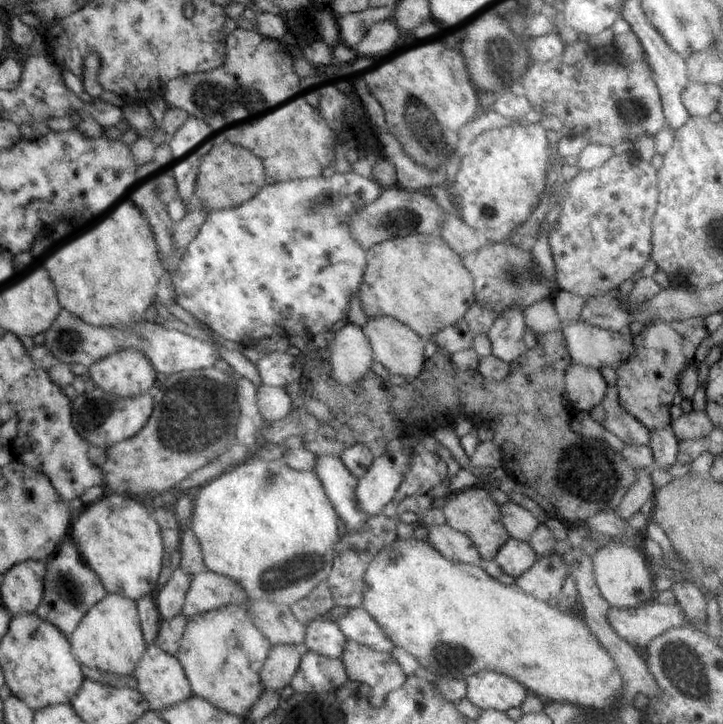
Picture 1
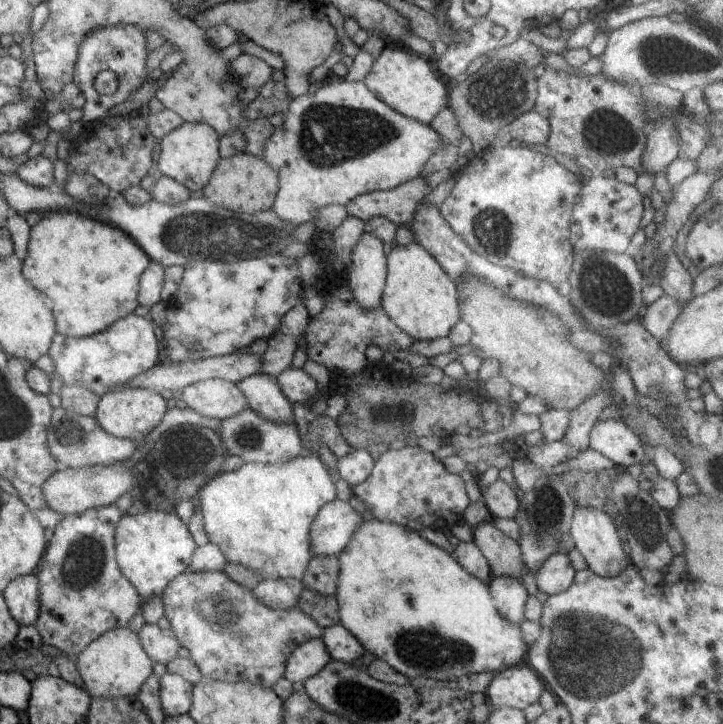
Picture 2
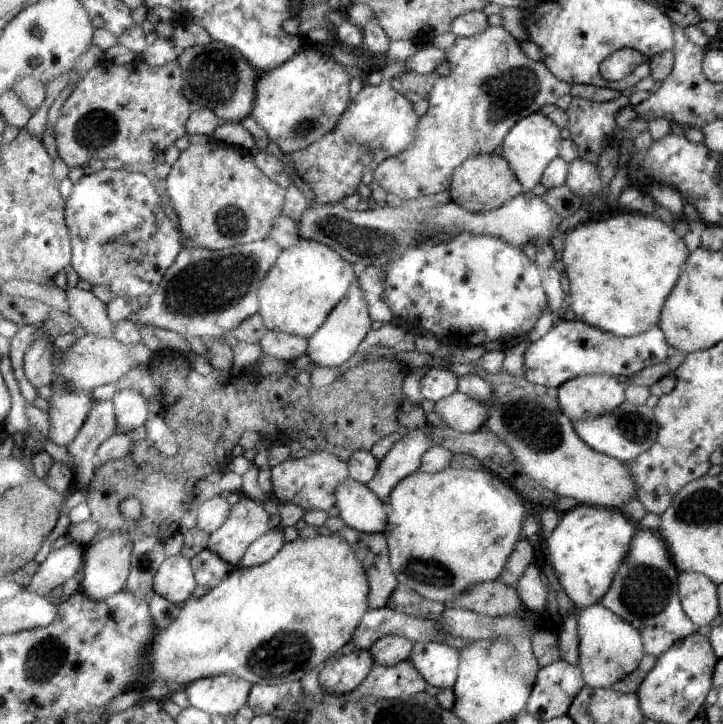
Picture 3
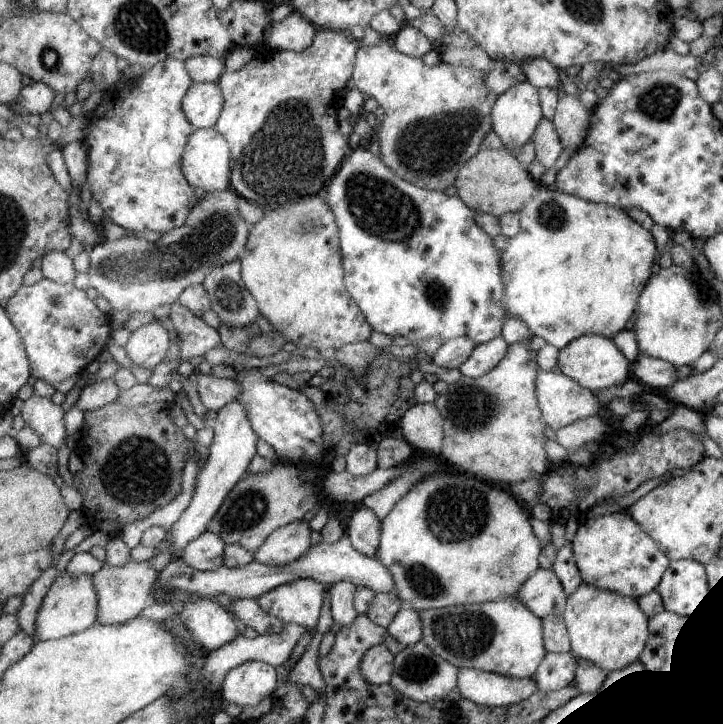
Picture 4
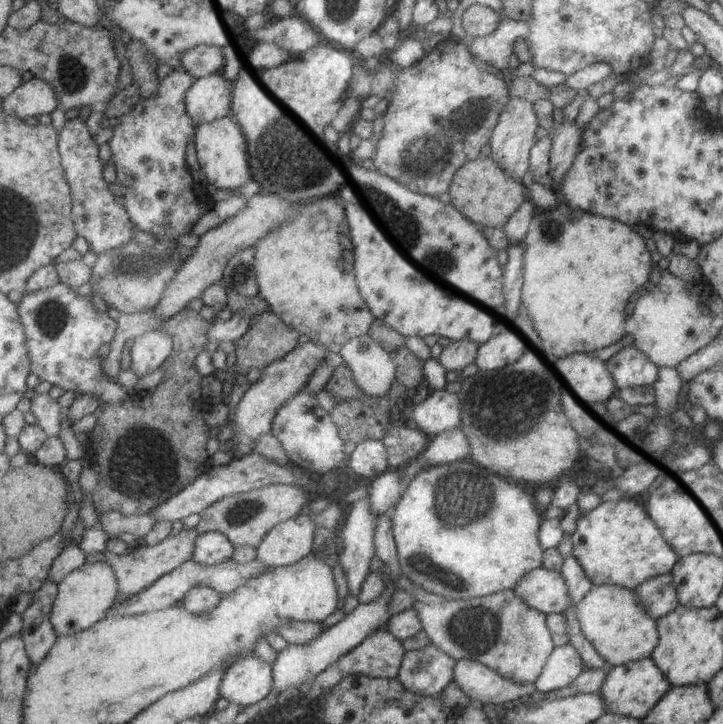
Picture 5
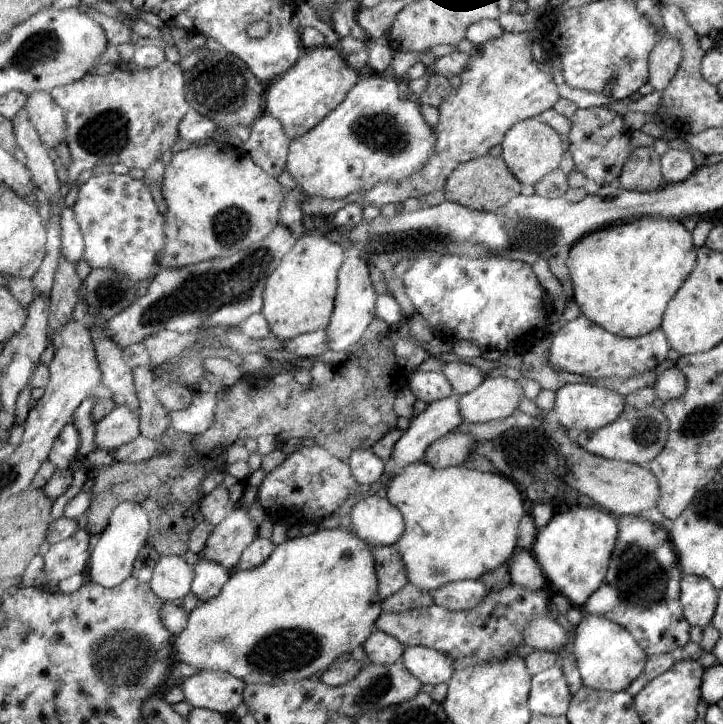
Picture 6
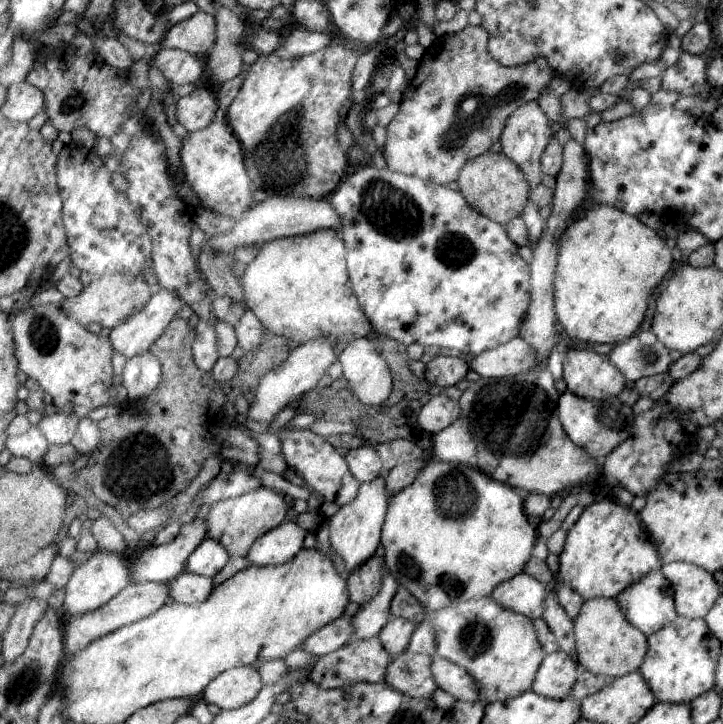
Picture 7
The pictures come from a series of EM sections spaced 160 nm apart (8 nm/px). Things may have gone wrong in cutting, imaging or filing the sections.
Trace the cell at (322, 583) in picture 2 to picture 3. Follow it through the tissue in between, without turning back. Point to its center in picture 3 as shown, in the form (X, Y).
(374, 549)

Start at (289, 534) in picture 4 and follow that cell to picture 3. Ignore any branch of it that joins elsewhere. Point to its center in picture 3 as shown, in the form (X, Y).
(269, 546)

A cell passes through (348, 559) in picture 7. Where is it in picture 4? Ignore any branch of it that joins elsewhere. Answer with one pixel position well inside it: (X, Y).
(342, 602)

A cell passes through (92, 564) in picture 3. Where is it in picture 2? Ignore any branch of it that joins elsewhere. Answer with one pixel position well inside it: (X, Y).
(592, 534)

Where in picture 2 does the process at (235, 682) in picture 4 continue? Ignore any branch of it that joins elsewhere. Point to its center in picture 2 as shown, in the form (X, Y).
(517, 687)

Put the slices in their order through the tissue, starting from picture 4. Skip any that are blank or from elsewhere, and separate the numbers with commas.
4, 5, 7, 1, 3, 6, 2

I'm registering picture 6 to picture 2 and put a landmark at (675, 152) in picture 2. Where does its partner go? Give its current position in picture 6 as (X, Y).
(47, 152)

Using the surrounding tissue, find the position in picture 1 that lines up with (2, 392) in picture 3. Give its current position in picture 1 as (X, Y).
(718, 389)

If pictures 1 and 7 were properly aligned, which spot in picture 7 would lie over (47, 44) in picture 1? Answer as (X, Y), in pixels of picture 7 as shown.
(678, 38)

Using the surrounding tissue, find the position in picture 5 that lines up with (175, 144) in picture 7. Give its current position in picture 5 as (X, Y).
(184, 136)

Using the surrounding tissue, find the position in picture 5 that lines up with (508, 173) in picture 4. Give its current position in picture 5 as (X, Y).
(499, 181)

